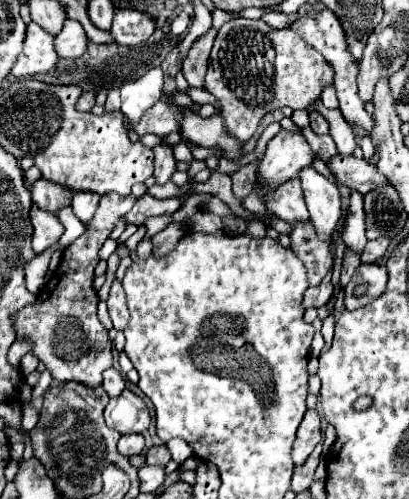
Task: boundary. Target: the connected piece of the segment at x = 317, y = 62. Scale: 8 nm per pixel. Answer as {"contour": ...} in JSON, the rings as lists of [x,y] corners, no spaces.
{"contour":[[[236,18],[218,30],[204,88],[220,102],[226,132],[244,144],[252,138],[264,114],[284,106],[308,106],[332,84],[334,68],[300,36],[270,28],[262,20]]]}

